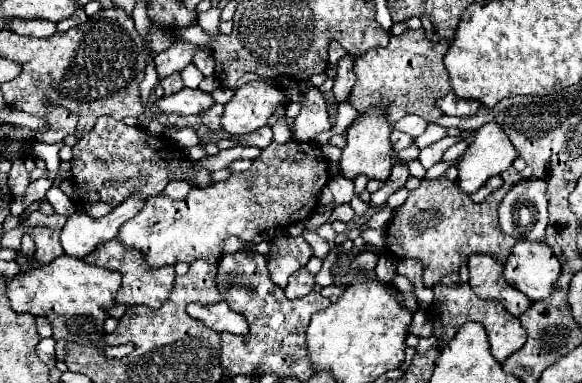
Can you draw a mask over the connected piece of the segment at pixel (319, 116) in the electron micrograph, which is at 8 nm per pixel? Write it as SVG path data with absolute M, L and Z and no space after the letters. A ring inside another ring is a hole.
M308 86L300 114L294 120L294 140L312 142L314 136L324 130L330 130L324 96L316 86Z

